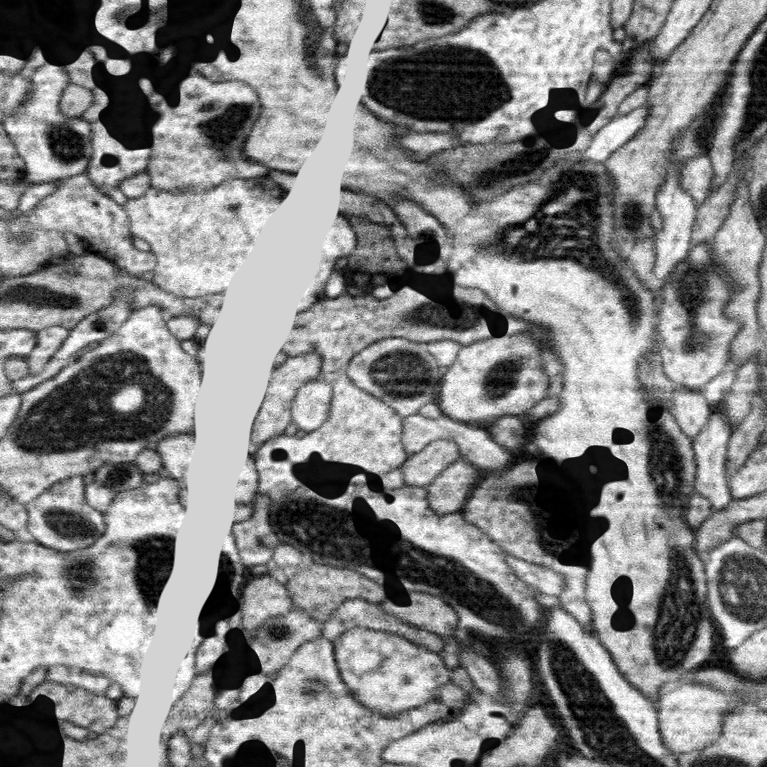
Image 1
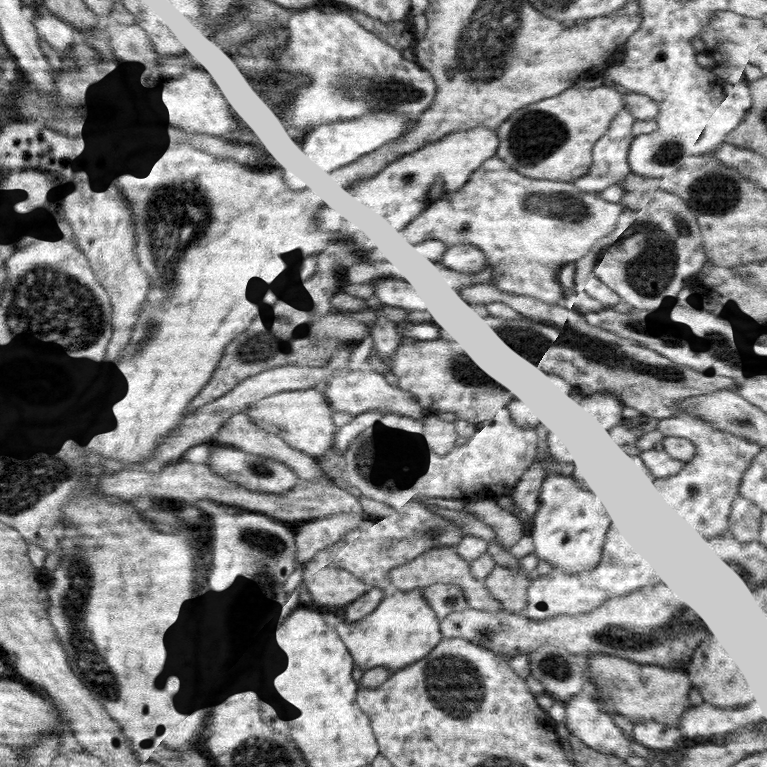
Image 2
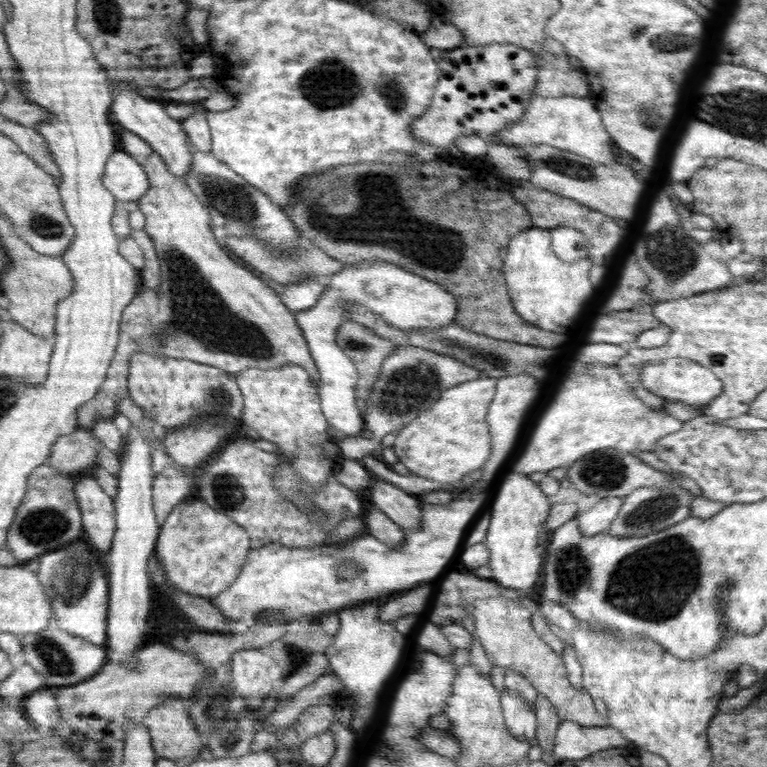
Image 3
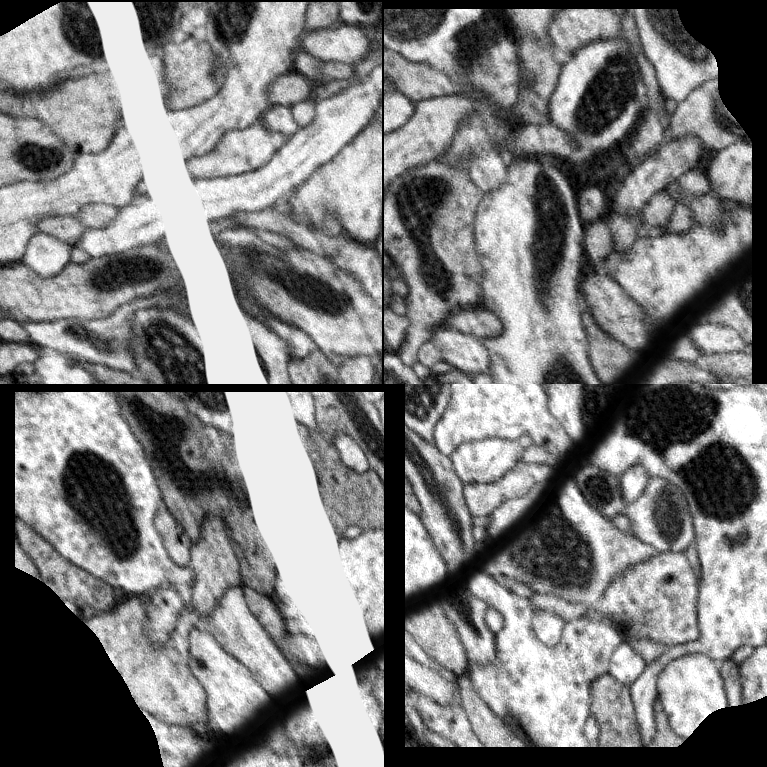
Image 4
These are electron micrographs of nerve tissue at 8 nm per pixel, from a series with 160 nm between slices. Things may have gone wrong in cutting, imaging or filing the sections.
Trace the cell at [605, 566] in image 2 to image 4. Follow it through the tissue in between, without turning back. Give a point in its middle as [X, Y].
[661, 517]

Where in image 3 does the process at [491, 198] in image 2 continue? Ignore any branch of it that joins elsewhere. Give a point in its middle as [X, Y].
[561, 298]

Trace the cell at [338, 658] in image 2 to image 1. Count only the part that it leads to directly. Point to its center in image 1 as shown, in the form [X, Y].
[443, 749]

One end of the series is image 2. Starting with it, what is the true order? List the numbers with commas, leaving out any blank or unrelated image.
2, 1, 4, 3

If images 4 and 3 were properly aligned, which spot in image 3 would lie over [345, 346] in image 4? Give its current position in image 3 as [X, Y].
[321, 355]

